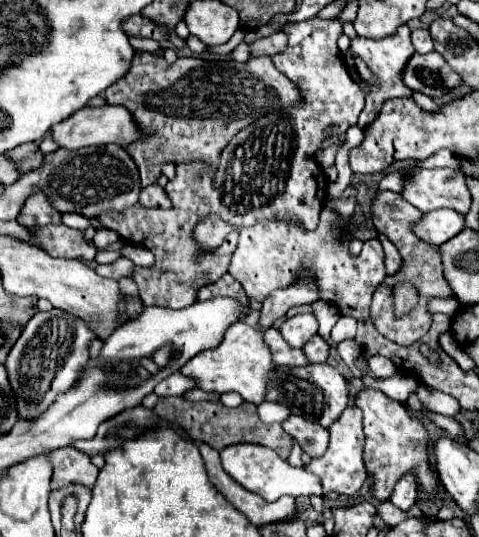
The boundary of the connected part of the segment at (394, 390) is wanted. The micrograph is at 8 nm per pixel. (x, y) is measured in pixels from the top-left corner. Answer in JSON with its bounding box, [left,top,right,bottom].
[363,373,419,403]

